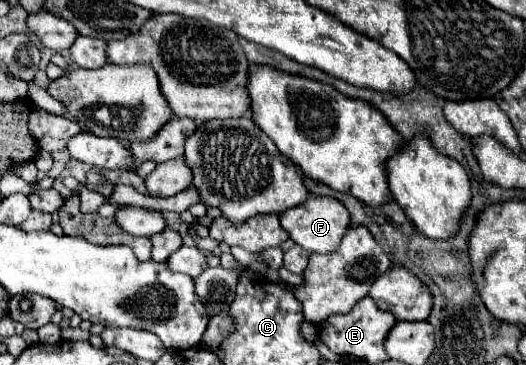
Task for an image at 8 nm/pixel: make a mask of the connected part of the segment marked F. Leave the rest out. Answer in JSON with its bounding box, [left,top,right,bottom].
[280,196,350,252]

